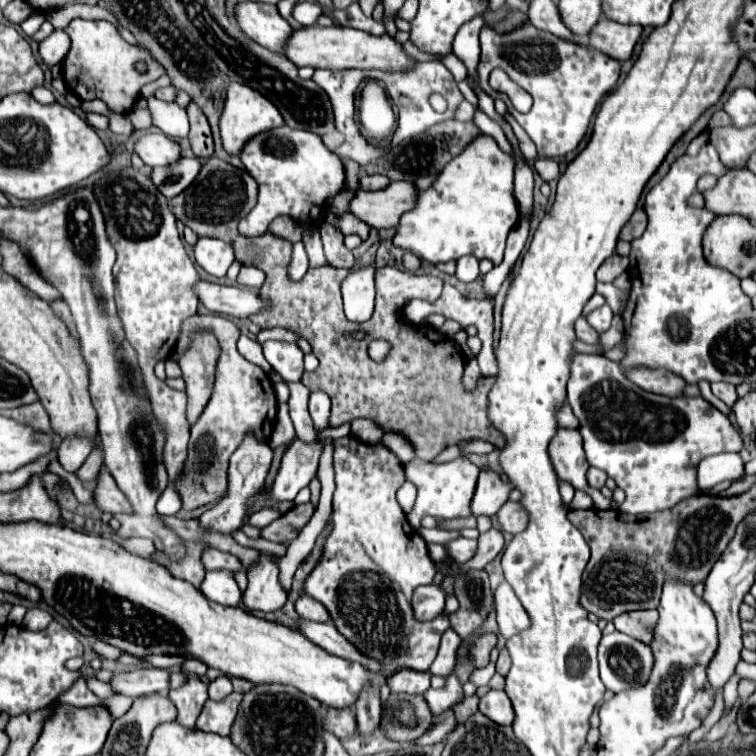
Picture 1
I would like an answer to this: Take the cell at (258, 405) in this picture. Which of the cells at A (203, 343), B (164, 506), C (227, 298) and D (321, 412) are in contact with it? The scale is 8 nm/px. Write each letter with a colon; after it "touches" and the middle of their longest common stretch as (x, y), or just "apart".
A: touches (214, 369)
B: touches (179, 495)
C: touches (222, 315)
D: apart

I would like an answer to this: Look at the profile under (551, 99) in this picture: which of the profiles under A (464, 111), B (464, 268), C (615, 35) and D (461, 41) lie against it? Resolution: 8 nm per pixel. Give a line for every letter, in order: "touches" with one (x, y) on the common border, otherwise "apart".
A: apart
B: apart
C: touches (604, 53)
D: touches (480, 52)

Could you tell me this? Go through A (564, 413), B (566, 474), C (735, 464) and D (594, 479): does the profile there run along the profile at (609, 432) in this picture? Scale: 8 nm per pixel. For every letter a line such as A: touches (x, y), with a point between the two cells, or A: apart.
A: touches (573, 413)
B: touches (583, 447)
C: touches (706, 457)
D: touches (600, 469)

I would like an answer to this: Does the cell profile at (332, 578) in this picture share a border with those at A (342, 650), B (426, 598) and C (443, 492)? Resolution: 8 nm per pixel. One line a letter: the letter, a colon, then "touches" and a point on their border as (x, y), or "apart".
A: touches (356, 647)
B: touches (411, 608)
C: touches (410, 523)

